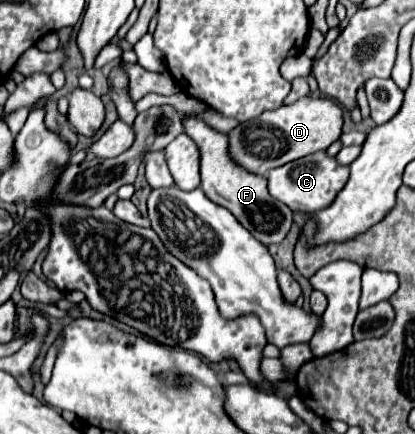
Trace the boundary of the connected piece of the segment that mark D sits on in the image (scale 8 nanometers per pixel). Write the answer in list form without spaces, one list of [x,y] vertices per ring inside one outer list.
[[[301,97],[291,105],[283,105],[275,111],[265,111],[259,117],[239,123],[227,133],[231,159],[249,173],[265,175],[269,169],[283,163],[301,159],[313,151],[327,149],[339,139],[343,125],[341,107],[333,99],[325,97]]]

